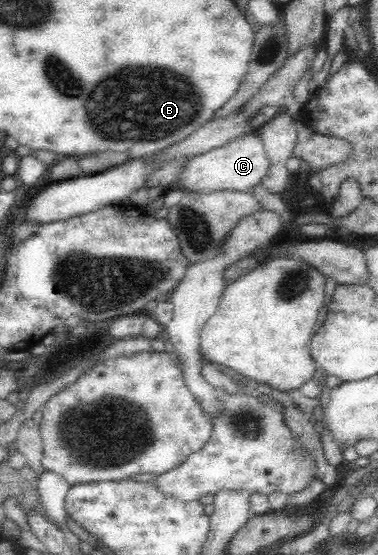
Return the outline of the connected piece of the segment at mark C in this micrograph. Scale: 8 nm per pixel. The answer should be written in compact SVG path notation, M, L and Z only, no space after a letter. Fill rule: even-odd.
M251 132L245 136L238 136L236 140L229 141L220 148L192 156L178 175L178 182L174 183L173 187L185 189L187 192L235 190L252 193L253 187L262 182L269 173L269 164L260 133Z

